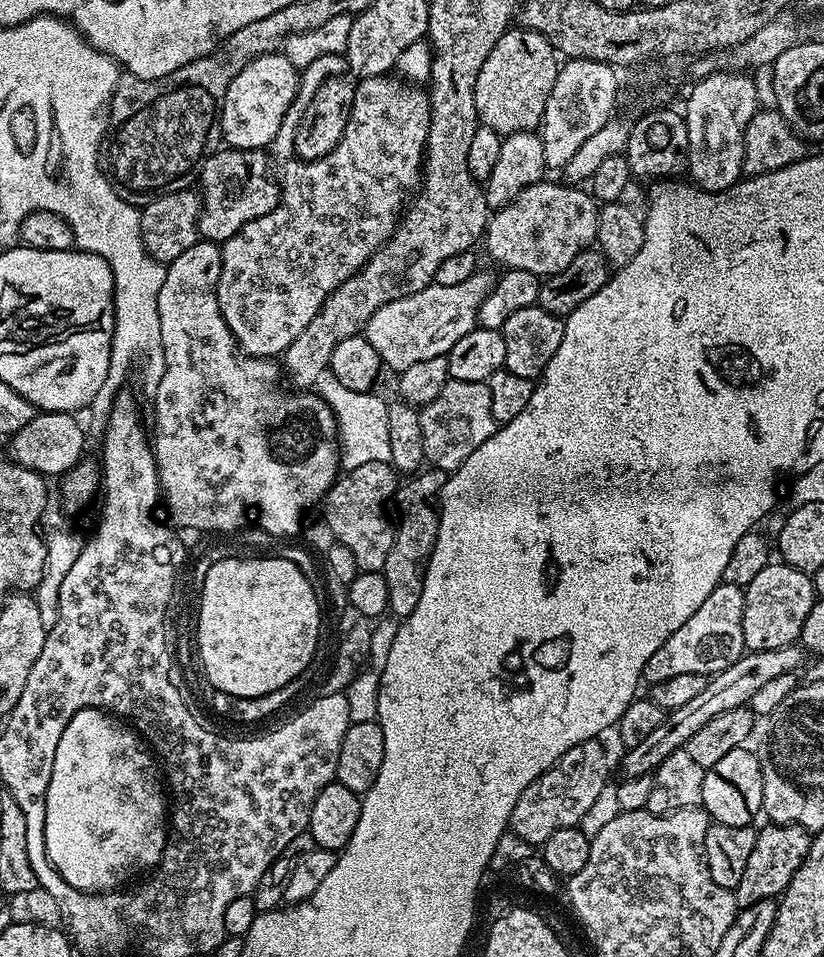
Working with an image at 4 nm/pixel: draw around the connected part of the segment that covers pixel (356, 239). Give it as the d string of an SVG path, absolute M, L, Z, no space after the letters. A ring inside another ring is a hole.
M391 75L366 76L357 83L345 132L337 145L320 160L293 158L293 149L288 146L271 149L271 159L278 165L280 205L274 210L270 210L270 214L262 214L262 218L254 218L254 222L246 222L246 226L242 226L242 230L238 230L238 234L234 234L234 238L223 241L220 250L222 254L222 274L216 283L218 306L222 310L222 318L226 318L226 326L234 334L237 346L247 356L276 358L284 353L292 345L294 338L298 338L298 334L302 334L302 330L306 330L306 326L310 326L312 319L320 313L320 307L326 302L329 294L338 286L342 286L342 282L346 282L346 278L350 278L355 272L360 271L365 262L376 251L384 247L385 242L389 240L392 232L396 229L396 225L400 223L402 213L409 203L410 197L421 187L422 169L428 146L430 122L432 121L432 101L429 93L423 87L417 86L415 83L405 82L400 78L392 79ZM304 248L316 249L312 253L308 253Z

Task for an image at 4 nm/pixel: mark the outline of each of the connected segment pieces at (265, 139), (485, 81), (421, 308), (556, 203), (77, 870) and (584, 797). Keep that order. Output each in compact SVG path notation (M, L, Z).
M274 51L251 60L246 70L242 70L242 74L238 74L238 78L234 78L234 82L230 82L226 90L226 98L219 111L220 136L223 143L229 148L267 149L276 140L278 126L282 126L282 118L286 118L286 110L290 110L299 88L300 72L289 56Z
M519 26L509 27L494 42L494 50L486 54L478 82L474 86L474 102L479 123L499 132L501 137L515 132L539 129L544 120L546 98L554 90L558 71L558 53L541 32Z
M484 270L476 271L458 286L442 286L433 282L418 290L418 294L398 298L398 302L386 302L386 306L370 318L362 334L370 346L378 350L381 365L385 369L393 368L393 373L398 374L406 370L406 366L414 366L414 362L447 356L458 338L470 334L470 330L477 327L482 302L493 287L494 276Z
M545 178L526 186L518 198L489 215L482 244L505 269L517 268L547 278L566 270L578 254L596 244L600 209L591 191L583 192L583 187L568 182L551 184L550 180Z
M98 708L78 710L78 714L70 718L66 730L62 730L62 739L54 754L50 786L46 790L46 854L58 874L80 892L115 889L135 872L147 873L159 864L168 844L169 831L170 808L166 803L162 772L157 761L146 751L140 733L107 711Z
M599 739L587 740L566 750L566 754L562 754L562 758L558 758L550 770L546 770L535 782L526 786L526 790L522 790L512 815L510 830L513 834L533 846L543 846L554 830L579 825L582 814L590 810L610 780L608 756L600 743Z

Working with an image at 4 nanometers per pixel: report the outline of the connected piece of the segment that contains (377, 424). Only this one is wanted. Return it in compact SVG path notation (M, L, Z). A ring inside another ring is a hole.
M330 371L322 373L316 380L315 391L323 396L324 401L330 406L330 410L336 416L336 430L340 442L340 462L345 469L354 466L363 466L366 462L389 462L390 461L390 425L388 422L388 405L387 399L376 396L375 391L359 392L350 390L347 386L342 386L338 378Z

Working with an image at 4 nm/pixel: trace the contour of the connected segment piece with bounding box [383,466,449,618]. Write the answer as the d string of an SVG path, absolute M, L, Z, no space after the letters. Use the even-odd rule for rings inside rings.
M431 466L415 473L411 478L396 489L394 504L400 507L400 524L395 525L394 546L390 550L390 558L384 563L384 577L386 586L390 586L390 602L388 612L393 617L403 618L418 606L418 598L422 598L424 572L428 569L428 559L434 550L434 542L438 538L440 517L437 509L428 503L435 501L448 481L449 473Z

